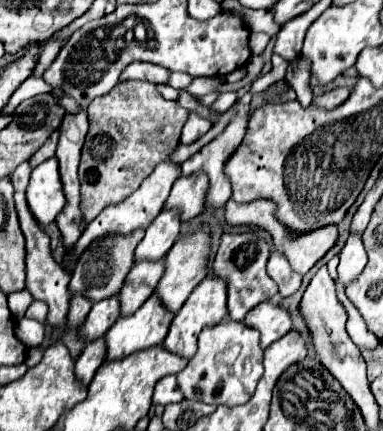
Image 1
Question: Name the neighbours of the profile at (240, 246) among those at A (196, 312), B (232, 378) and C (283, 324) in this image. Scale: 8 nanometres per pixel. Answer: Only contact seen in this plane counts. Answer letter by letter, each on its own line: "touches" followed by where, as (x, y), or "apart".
A: touches (227, 289)
B: touches (234, 319)
C: touches (256, 306)

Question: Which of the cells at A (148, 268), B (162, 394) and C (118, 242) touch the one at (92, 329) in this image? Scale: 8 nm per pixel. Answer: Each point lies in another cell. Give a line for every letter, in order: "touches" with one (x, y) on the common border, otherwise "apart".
A: touches (119, 304)
B: apart
C: touches (104, 298)

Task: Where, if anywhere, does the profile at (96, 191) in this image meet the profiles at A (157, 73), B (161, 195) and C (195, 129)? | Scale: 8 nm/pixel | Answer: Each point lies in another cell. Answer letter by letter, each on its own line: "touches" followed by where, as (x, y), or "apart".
A: touches (138, 80)
B: touches (133, 191)
C: touches (182, 126)

